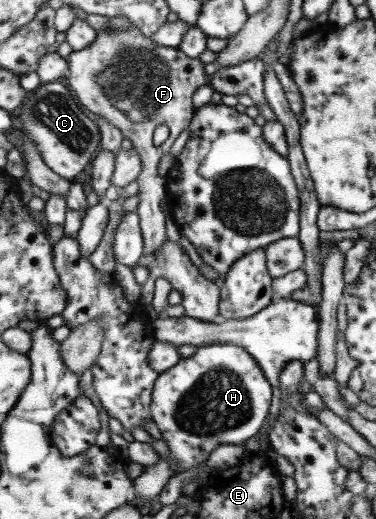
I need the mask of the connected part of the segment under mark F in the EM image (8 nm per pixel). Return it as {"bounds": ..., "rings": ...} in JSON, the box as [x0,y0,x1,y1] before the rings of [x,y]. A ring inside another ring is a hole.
{"bounds":[65,17,210,256],"rings":[[[110,17],[108,25],[98,30],[95,42],[83,50],[73,50],[67,60],[70,76],[65,82],[73,88],[82,106],[93,117],[107,118],[109,123],[121,129],[124,137],[141,155],[143,167],[138,178],[139,201],[136,211],[144,236],[144,255],[155,256],[169,239],[167,215],[163,209],[168,185],[166,178],[159,176],[157,167],[163,156],[171,150],[173,142],[192,124],[197,109],[194,94],[210,81],[205,73],[205,64],[199,58],[187,56],[180,48],[157,44],[153,36],[145,35],[127,17]],[[163,125],[169,128],[169,137],[160,146],[155,146],[153,134]]]}

